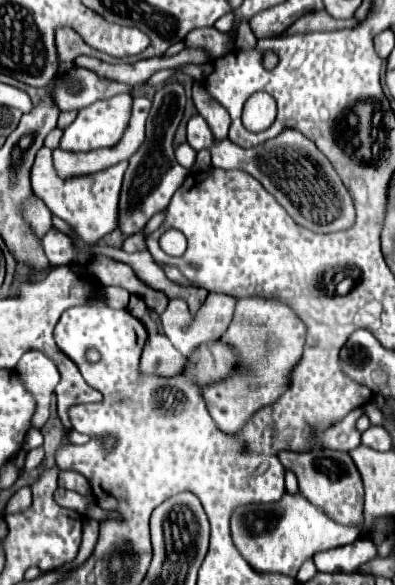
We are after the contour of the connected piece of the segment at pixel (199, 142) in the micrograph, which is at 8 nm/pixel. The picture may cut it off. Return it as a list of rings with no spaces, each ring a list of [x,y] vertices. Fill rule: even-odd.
[[[194,115],[188,121],[188,145],[196,151],[210,149],[212,153],[212,167],[216,169],[240,169],[250,173],[254,179],[258,179],[268,193],[276,197],[276,201],[286,209],[286,213],[302,227],[316,231],[316,233],[330,233],[348,229],[354,223],[354,205],[352,197],[338,179],[336,171],[332,169],[330,161],[318,151],[318,147],[306,139],[300,131],[286,129],[278,137],[252,147],[242,149],[234,145],[230,139],[224,139],[222,143],[216,143],[206,121],[198,115]]]

